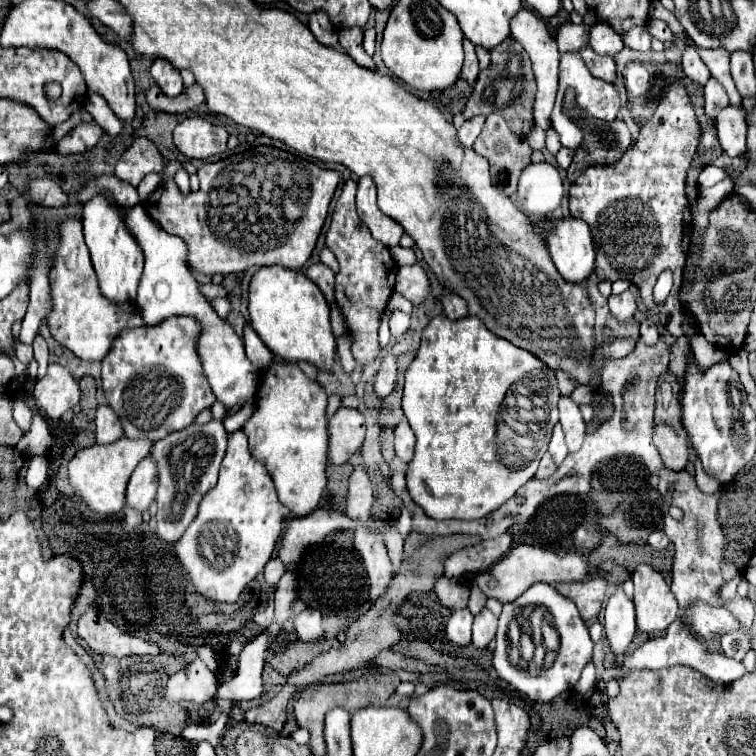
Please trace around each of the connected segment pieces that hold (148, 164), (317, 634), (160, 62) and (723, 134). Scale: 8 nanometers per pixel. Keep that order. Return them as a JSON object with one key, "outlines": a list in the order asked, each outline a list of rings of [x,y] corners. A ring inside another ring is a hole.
{"outlines":[[[[135,138],[133,144],[121,154],[119,164],[115,166],[115,176],[137,186],[147,174],[157,172],[163,176],[163,156],[149,138]]],[[[305,608],[301,614],[297,614],[293,618],[293,622],[295,622],[295,630],[303,642],[319,642],[325,638],[325,632],[321,626],[323,616],[319,614],[319,610]]],[[[157,58],[151,64],[151,76],[155,84],[167,94],[167,96],[177,96],[183,90],[183,82],[179,76],[179,70],[165,58]]],[[[731,106],[721,110],[717,116],[717,136],[719,136],[723,150],[731,158],[741,156],[747,150],[747,146],[745,146],[745,136],[747,136],[745,114]]]]}

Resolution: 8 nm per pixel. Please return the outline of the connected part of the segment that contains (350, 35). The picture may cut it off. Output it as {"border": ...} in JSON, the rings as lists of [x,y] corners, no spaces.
{"border":[[[347,28],[347,30],[341,30],[341,32],[339,32],[339,44],[341,44],[341,48],[343,48],[357,64],[361,64],[361,66],[365,66],[365,68],[369,68],[369,70],[377,70],[373,58],[363,52],[361,42],[363,42],[363,30],[361,30],[361,28]]]}

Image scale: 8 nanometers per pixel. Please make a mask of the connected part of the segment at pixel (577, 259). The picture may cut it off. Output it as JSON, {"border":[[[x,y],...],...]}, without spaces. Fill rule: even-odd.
{"border":[[[577,218],[545,220],[547,248],[559,274],[571,282],[585,282],[595,270],[595,248],[589,226]]]}

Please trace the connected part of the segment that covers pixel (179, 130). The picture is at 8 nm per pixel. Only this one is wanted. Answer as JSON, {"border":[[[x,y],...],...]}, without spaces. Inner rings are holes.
{"border":[[[185,118],[173,130],[173,142],[187,158],[207,160],[227,150],[227,130],[203,118]]]}

